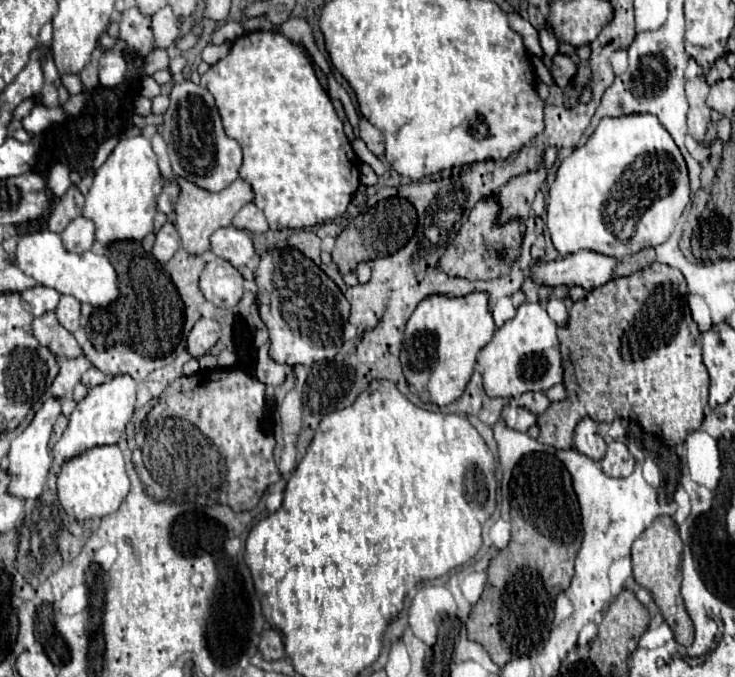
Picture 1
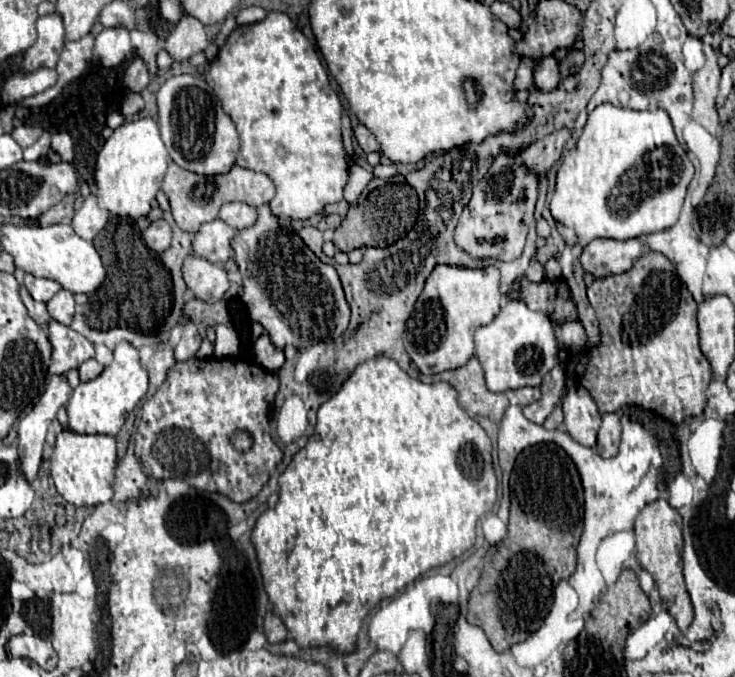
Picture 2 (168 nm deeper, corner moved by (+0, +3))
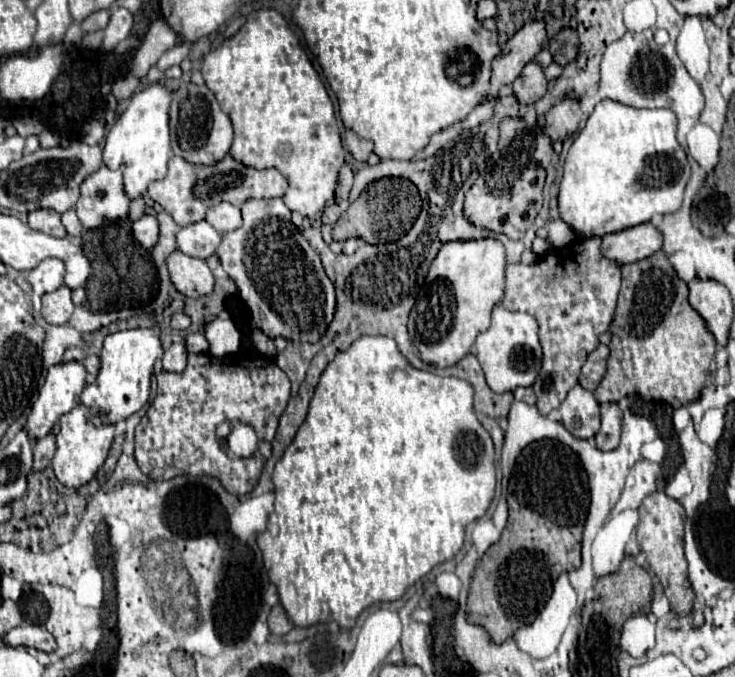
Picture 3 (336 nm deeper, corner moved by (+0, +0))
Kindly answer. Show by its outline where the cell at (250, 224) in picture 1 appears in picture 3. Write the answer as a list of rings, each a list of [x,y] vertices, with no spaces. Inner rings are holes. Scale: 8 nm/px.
[[[223,201],[223,203],[217,203],[207,209],[205,221],[211,223],[219,233],[227,233],[241,225],[241,213],[239,213],[237,205]]]

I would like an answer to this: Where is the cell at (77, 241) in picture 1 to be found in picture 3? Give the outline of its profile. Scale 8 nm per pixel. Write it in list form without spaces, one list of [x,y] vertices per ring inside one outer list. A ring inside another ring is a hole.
[[[101,165],[87,175],[81,183],[81,195],[77,201],[77,217],[85,229],[95,229],[103,219],[125,219],[131,199],[123,189],[123,169],[111,171]]]

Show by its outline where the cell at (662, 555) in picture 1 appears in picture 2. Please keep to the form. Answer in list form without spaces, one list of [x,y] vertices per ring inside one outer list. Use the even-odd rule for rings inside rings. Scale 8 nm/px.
[[[655,500],[647,504],[637,520],[635,520],[635,542],[637,542],[637,560],[643,570],[647,570],[661,594],[661,600],[669,614],[675,618],[681,632],[685,632],[693,622],[693,606],[689,594],[685,590],[683,574],[681,574],[681,550],[683,550],[683,536],[681,536],[681,514],[671,508],[665,500]]]

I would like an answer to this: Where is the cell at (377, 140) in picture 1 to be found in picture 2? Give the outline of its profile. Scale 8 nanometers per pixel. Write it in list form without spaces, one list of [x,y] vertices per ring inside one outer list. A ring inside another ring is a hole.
[[[363,124],[355,126],[355,138],[357,138],[357,142],[359,142],[359,146],[361,146],[361,150],[365,154],[369,154],[369,152],[381,152],[381,146],[379,146],[377,138]]]

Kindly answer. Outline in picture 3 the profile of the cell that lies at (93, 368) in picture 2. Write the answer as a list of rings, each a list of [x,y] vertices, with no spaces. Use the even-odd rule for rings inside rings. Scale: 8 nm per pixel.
[[[89,355],[83,363],[85,363],[85,369],[87,369],[87,383],[93,383],[97,373],[99,373],[99,357],[97,355]]]

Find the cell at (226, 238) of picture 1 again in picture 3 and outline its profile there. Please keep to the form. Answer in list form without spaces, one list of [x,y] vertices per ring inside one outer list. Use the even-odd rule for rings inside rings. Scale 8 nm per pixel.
[[[207,221],[189,223],[181,227],[177,233],[179,251],[197,259],[207,259],[209,255],[213,255],[215,249],[219,247],[219,241],[221,235]]]

